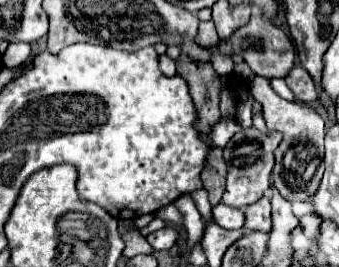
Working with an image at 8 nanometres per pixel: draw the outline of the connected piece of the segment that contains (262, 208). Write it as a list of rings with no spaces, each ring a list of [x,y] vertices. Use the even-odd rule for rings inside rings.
[[[262,196],[258,202],[248,204],[244,208],[244,228],[246,230],[260,230],[260,232],[270,232],[272,228],[272,212],[270,212],[270,200],[266,196]]]

